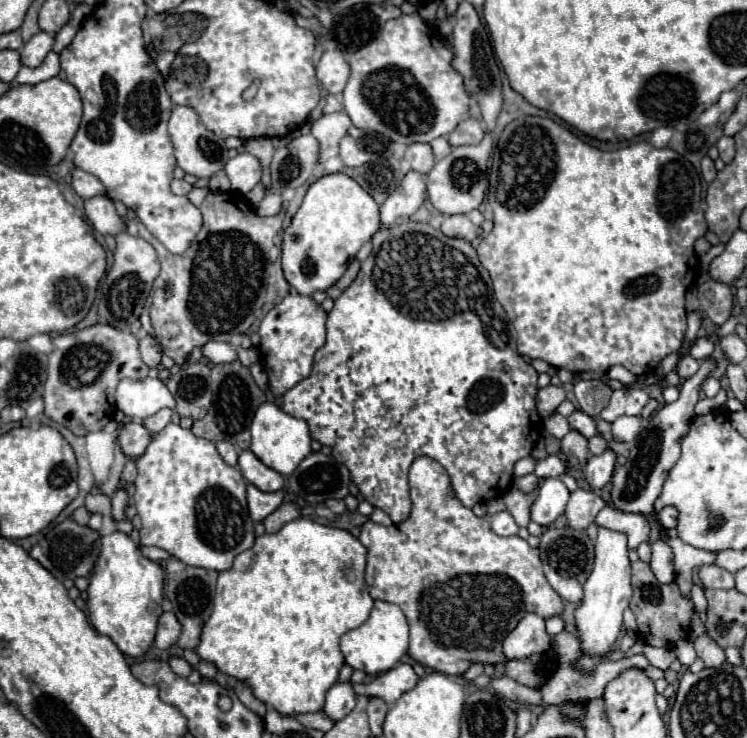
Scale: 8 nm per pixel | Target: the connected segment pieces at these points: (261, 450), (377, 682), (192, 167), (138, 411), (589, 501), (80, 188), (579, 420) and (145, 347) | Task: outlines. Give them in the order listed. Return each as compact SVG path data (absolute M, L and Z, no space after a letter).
M264 402L258 406L256 416L252 420L252 444L250 450L272 470L280 472L282 476L290 476L290 472L294 472L294 468L306 458L310 456L312 448L310 448L310 432L306 428L306 422L300 418L294 418L286 412L282 412L282 408L278 408L272 402Z
M400 662L392 670L376 676L370 684L354 684L356 694L366 694L366 696L378 696L386 700L386 704L394 704L404 692L412 690L418 684L418 676L414 668L408 662Z
M174 106L172 108L168 132L170 132L172 144L174 144L178 166L186 174L192 174L192 176L198 176L198 178L214 176L228 162L228 148L226 148L224 140L218 138L214 132L206 130L206 126L200 122L198 114L190 106Z
M124 378L116 388L116 406L124 416L142 422L162 408L174 408L174 398L162 380Z
M578 488L576 492L570 494L570 502L566 506L568 526L578 528L578 530L586 530L604 506L606 506L606 502L594 490Z
M78 168L72 170L72 186L80 198L92 198L98 194L106 194L104 184L96 176L92 176L84 170L78 170Z
M574 410L568 416L568 422L570 422L570 428L578 430L584 438L592 438L596 434L596 420L582 410Z
M146 336L146 338L140 340L140 354L142 354L142 360L144 360L150 368L158 368L158 366L160 366L162 348L160 348L160 344L158 344L152 336Z

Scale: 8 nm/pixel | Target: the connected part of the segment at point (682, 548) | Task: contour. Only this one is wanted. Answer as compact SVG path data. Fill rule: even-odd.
M664 538L666 544L670 544L674 552L674 570L676 570L676 584L680 586L680 592L690 598L690 586L692 586L692 570L702 564L714 564L716 554L706 552L700 548L694 548L680 538Z

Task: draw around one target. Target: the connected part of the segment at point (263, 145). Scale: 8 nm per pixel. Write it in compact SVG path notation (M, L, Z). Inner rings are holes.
M268 138L246 140L246 142L244 142L244 148L246 148L250 154L254 154L254 156L264 158L264 162L268 162L268 160L272 158L272 152L274 152L274 148L272 148L272 144L270 144ZM266 154L270 154L270 156L266 156Z

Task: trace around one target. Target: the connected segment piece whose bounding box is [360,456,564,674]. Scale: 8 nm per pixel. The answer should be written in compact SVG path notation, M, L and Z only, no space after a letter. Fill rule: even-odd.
M420 456L412 462L410 466L410 500L412 500L412 512L410 516L400 522L400 524L392 524L392 526L382 526L376 524L372 520L366 520L360 532L360 542L366 546L368 550L368 564L366 564L366 584L368 584L368 592L374 600L384 600L384 602L394 602L398 604L404 614L406 620L410 624L410 658L414 658L416 662L420 662L422 666L428 666L432 670L438 670L442 674L462 674L468 670L470 664L480 662L480 664L496 664L502 662L502 640L508 636L508 632L512 632L516 628L516 624L530 612L538 614L540 618L548 620L550 616L562 616L564 612L564 602L558 596L558 592L554 592L554 588L550 588L544 572L542 572L542 562L538 556L538 548L532 548L524 538L516 536L498 536L494 534L494 530L490 528L490 520L488 518L480 518L476 516L470 508L466 508L454 494L452 484L450 484L450 476L448 472L432 458L428 456Z

